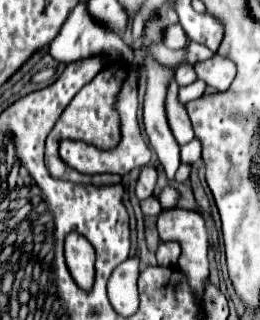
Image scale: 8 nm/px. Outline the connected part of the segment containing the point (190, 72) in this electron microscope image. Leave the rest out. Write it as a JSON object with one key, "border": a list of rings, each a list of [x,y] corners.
{"border":[[[183,62],[183,64],[177,66],[177,70],[175,70],[175,80],[177,80],[179,86],[191,84],[191,82],[195,82],[195,78],[197,78],[197,74],[195,74],[195,70],[193,70],[193,64]]]}

